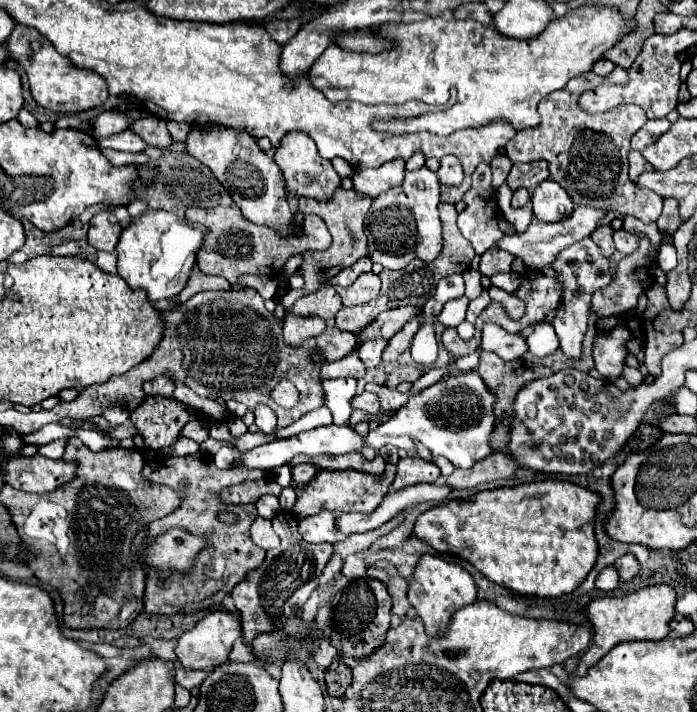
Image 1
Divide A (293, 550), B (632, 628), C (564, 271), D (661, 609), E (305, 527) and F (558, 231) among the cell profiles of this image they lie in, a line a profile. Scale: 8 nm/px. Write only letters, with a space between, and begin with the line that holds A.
A
B D
C
E
F

